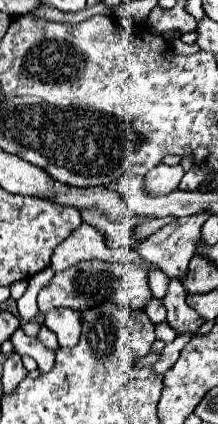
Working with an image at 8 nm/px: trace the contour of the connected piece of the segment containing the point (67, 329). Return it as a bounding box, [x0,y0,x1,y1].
[44,308,82,346]

